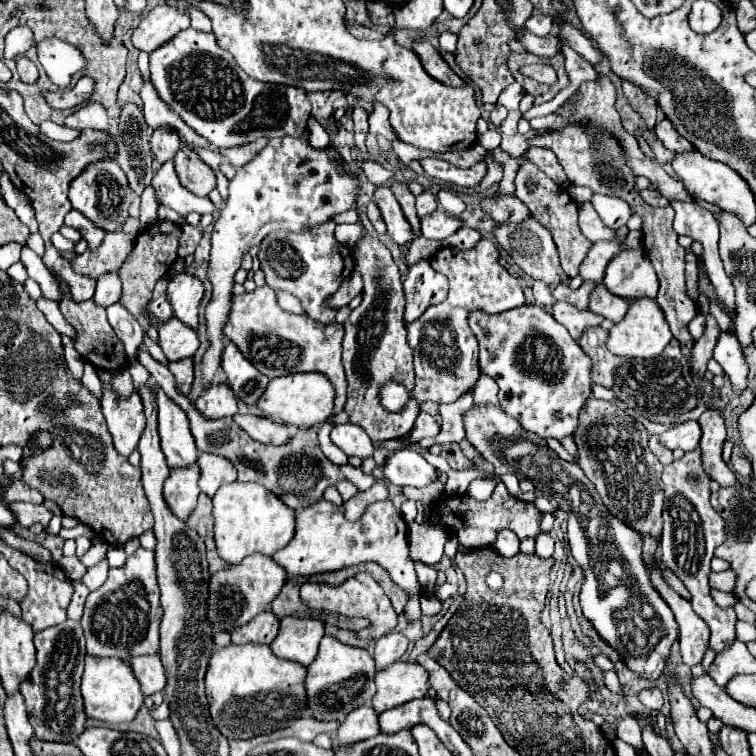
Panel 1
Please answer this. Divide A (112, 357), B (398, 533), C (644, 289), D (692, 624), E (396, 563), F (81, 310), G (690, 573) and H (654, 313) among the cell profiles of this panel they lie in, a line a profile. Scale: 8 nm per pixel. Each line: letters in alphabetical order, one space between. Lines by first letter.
A F
B E
C
D
G
H

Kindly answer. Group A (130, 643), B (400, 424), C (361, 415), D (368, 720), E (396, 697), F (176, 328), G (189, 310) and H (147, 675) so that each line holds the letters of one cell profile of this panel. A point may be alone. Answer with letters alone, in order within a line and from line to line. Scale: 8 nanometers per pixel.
A
B C
D
E
F
G
H

